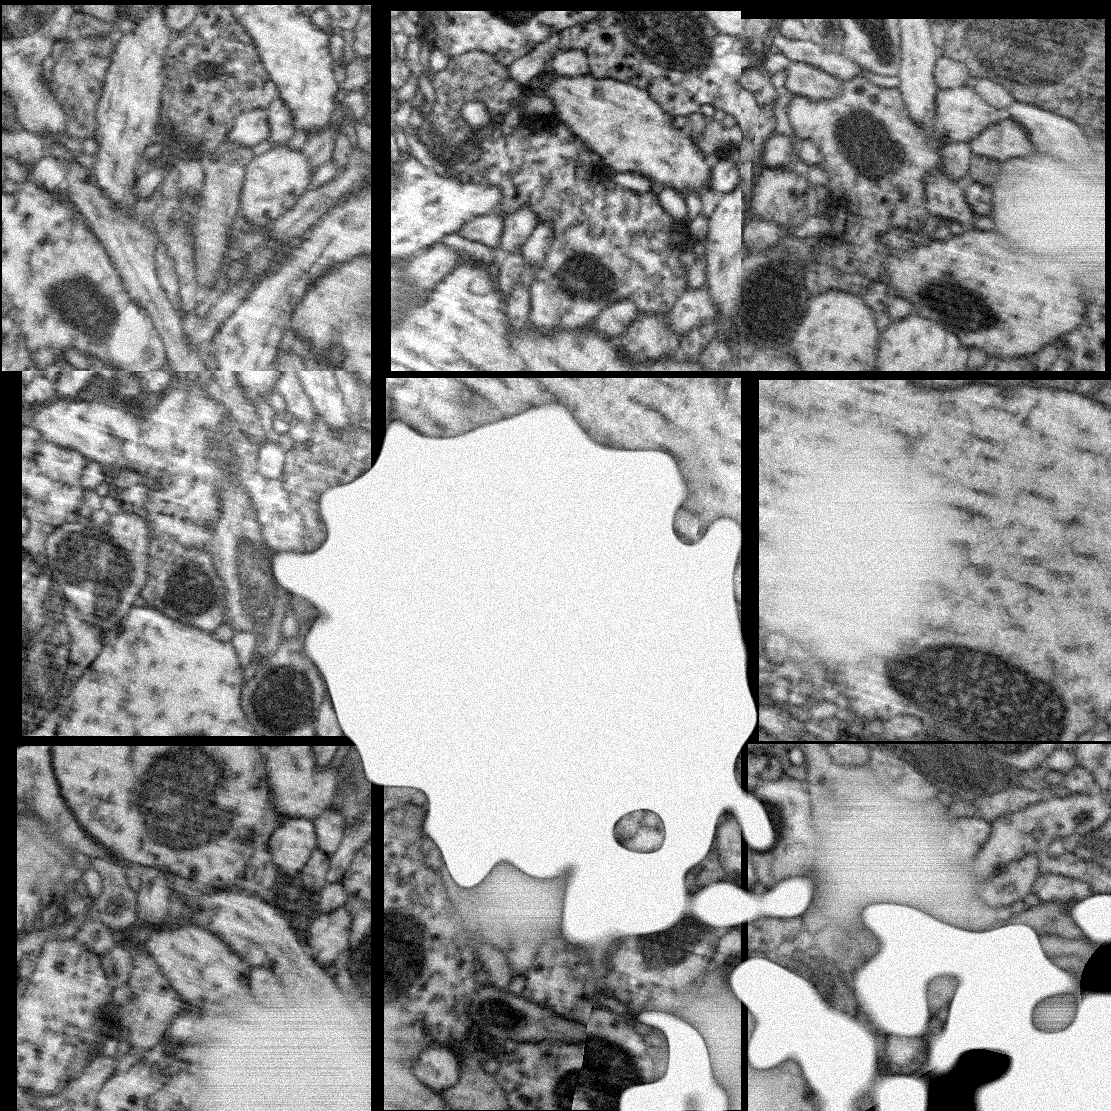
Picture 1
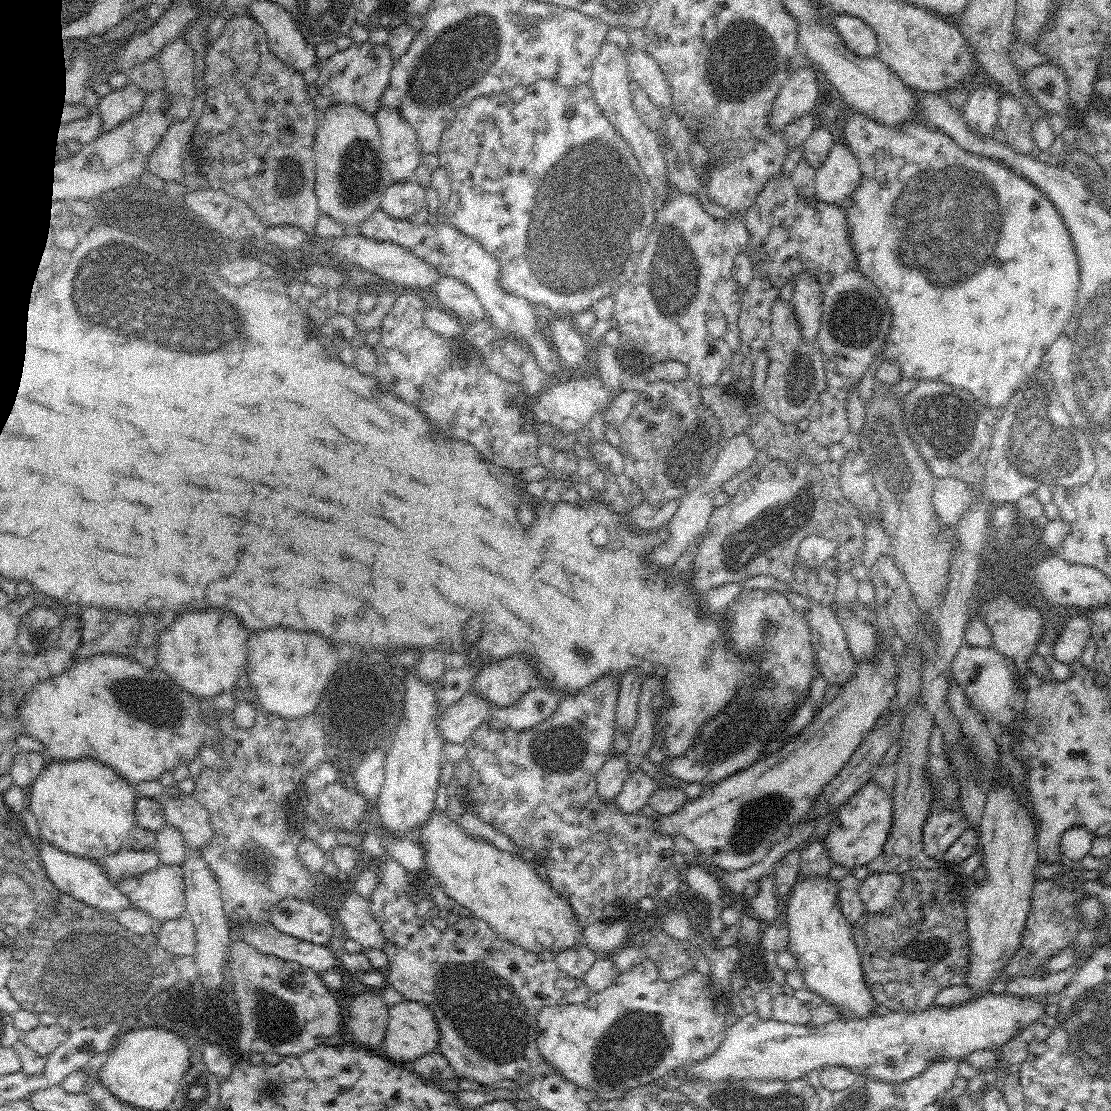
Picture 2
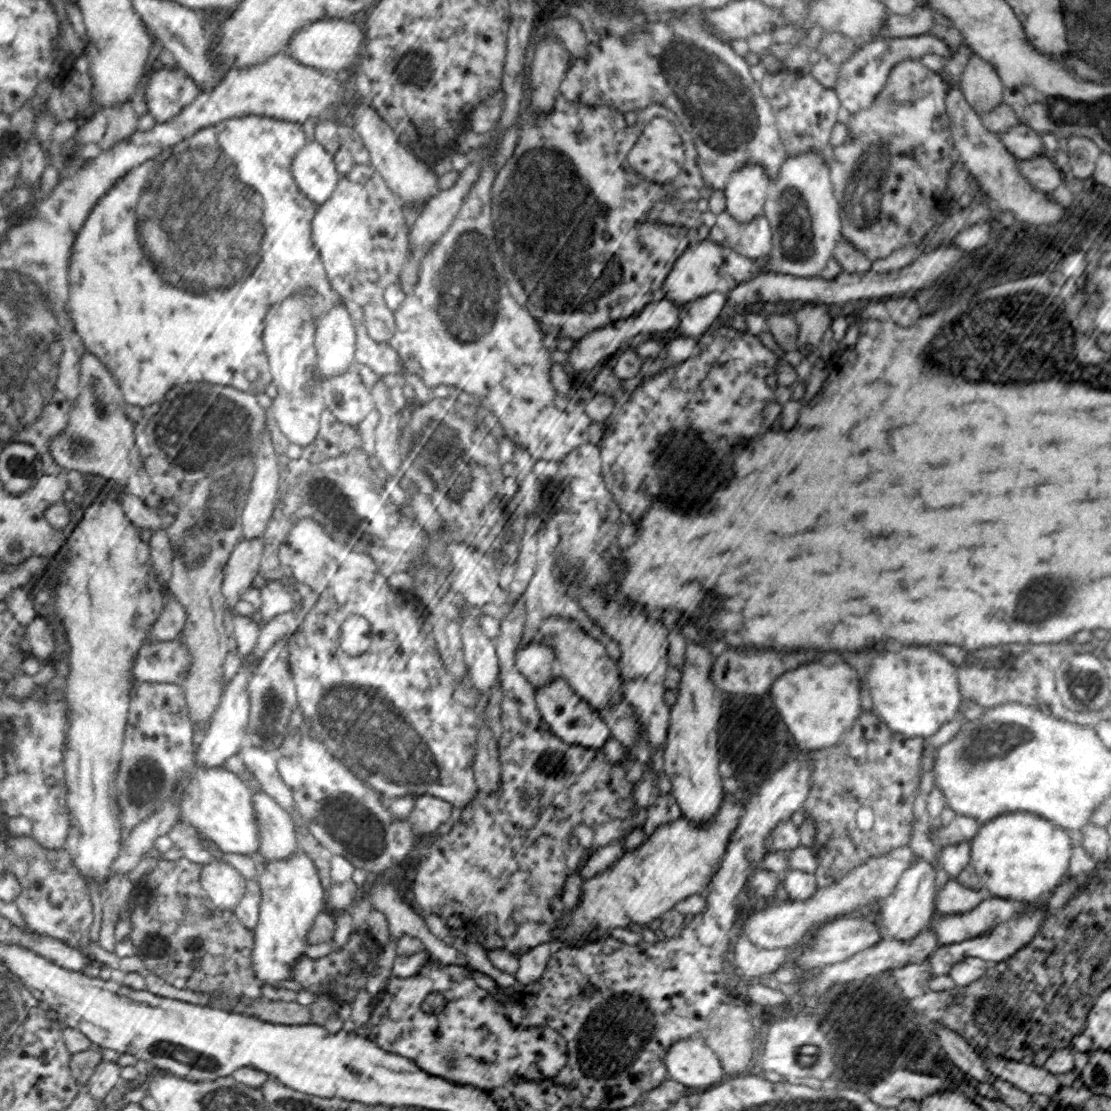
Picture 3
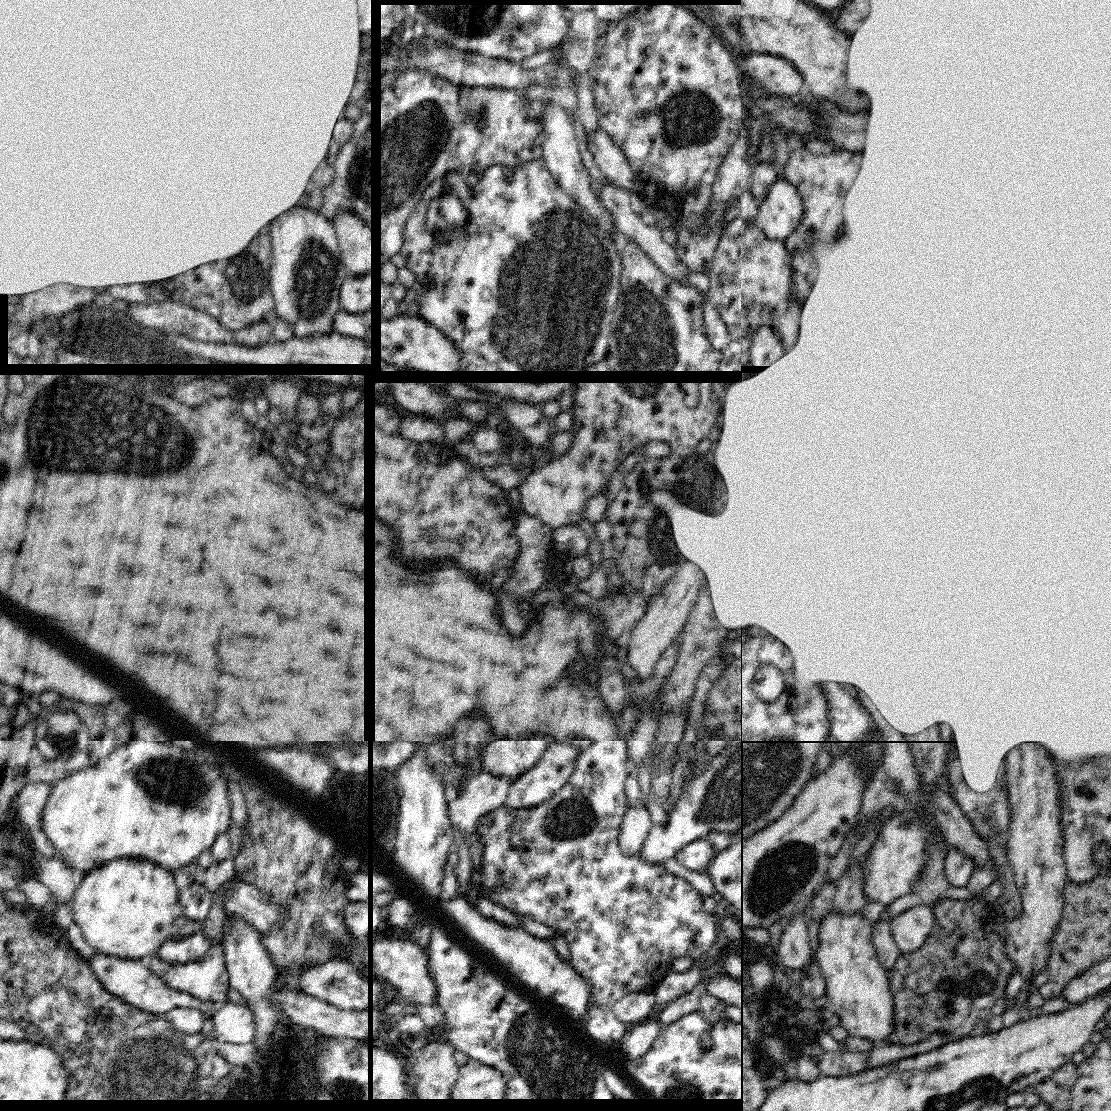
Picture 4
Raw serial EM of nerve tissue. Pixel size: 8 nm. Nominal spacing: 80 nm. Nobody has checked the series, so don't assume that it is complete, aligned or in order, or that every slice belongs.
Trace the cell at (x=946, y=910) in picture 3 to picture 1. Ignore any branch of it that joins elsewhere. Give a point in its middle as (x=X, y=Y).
(x=1005, y=140)

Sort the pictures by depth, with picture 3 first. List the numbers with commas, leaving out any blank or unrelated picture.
3, 4, 2, 1

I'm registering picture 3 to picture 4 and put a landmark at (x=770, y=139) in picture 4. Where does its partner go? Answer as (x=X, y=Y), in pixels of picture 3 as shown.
(x=320, y=103)

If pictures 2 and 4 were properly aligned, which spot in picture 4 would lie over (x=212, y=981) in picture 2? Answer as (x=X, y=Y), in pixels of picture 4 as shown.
(x=269, y=1066)

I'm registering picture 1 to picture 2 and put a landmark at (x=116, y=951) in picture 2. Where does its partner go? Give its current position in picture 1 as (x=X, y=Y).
(x=1009, y=61)

